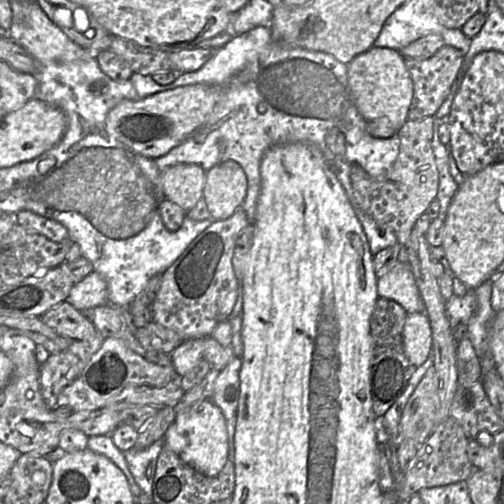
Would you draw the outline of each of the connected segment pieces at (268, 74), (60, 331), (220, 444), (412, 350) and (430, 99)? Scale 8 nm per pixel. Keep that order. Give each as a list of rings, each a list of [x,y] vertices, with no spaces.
[[[267,25],[255,27],[230,39],[215,50],[214,55],[198,70],[178,73],[171,84],[159,85],[151,76],[137,73],[133,73],[130,80],[139,99],[194,84],[216,85],[224,88],[220,102],[204,124],[167,154],[155,159],[160,171],[177,164],[196,164],[208,171],[226,161],[238,163],[247,177],[247,193],[241,208],[246,213],[249,223],[253,225],[261,188],[260,164],[264,154],[276,145],[294,142],[310,143],[321,151],[324,160],[343,187],[366,235],[371,254],[374,256],[381,250],[398,244],[392,229],[379,226],[358,206],[350,180],[350,171],[352,164],[358,164],[372,177],[385,174],[399,154],[399,137],[394,135],[390,138],[375,138],[366,132],[367,121],[359,113],[348,85],[347,65],[336,60],[332,55],[275,42]]]
[[[68,301],[45,312],[41,321],[58,335],[71,340],[89,340],[98,334],[89,318]]]
[[[211,398],[197,402],[176,414],[163,442],[184,462],[207,476],[219,474],[229,460],[226,420],[221,409]]]
[[[425,312],[407,314],[403,328],[403,346],[408,360],[416,367],[428,358],[432,347],[429,319]]]
[[[444,45],[428,58],[405,58],[404,64],[413,83],[413,97],[409,107],[407,120],[420,120],[434,117],[442,103],[450,94],[459,70],[464,62],[465,54],[452,46]]]

